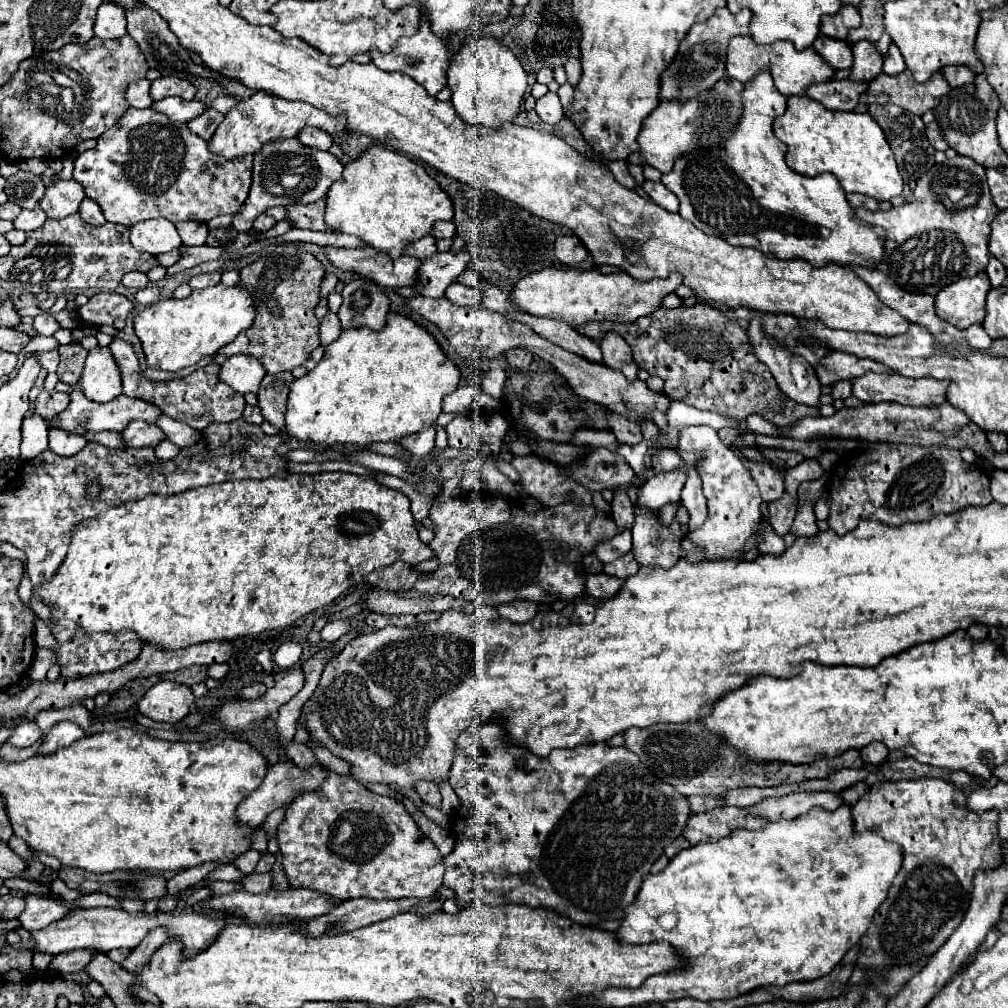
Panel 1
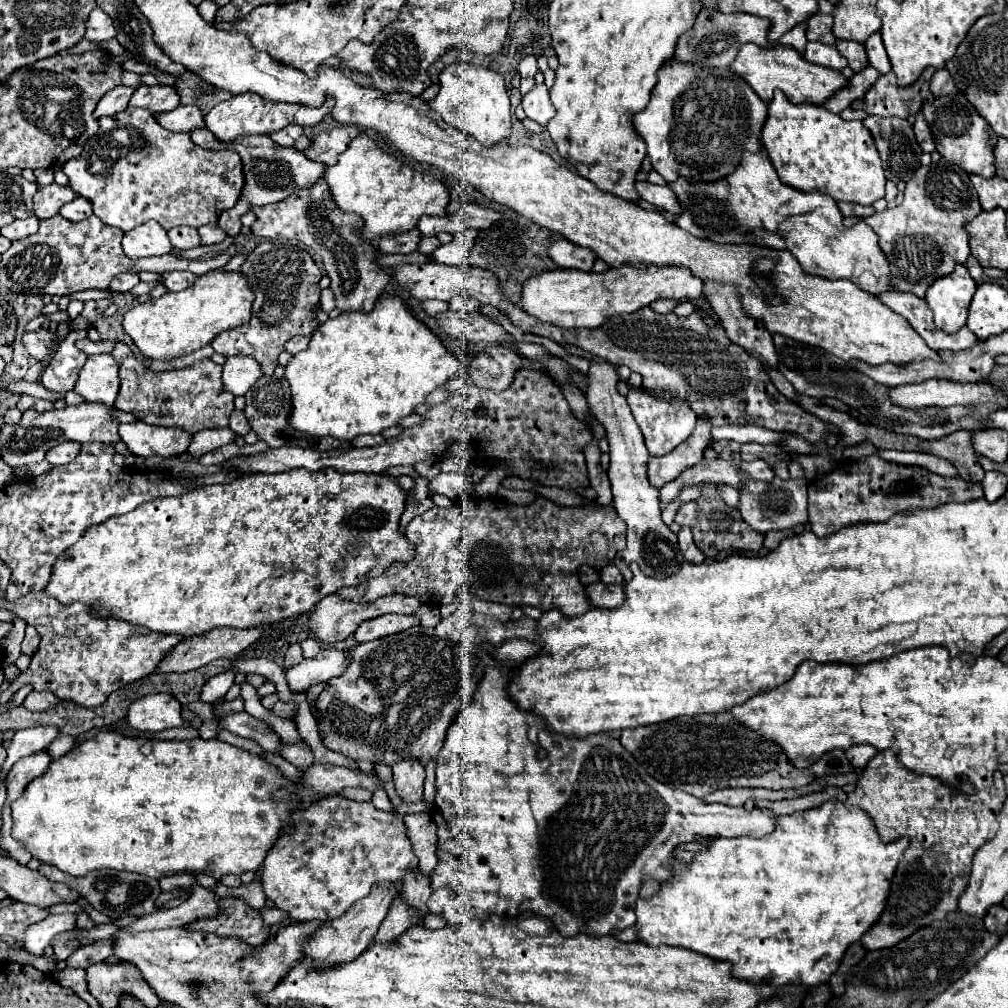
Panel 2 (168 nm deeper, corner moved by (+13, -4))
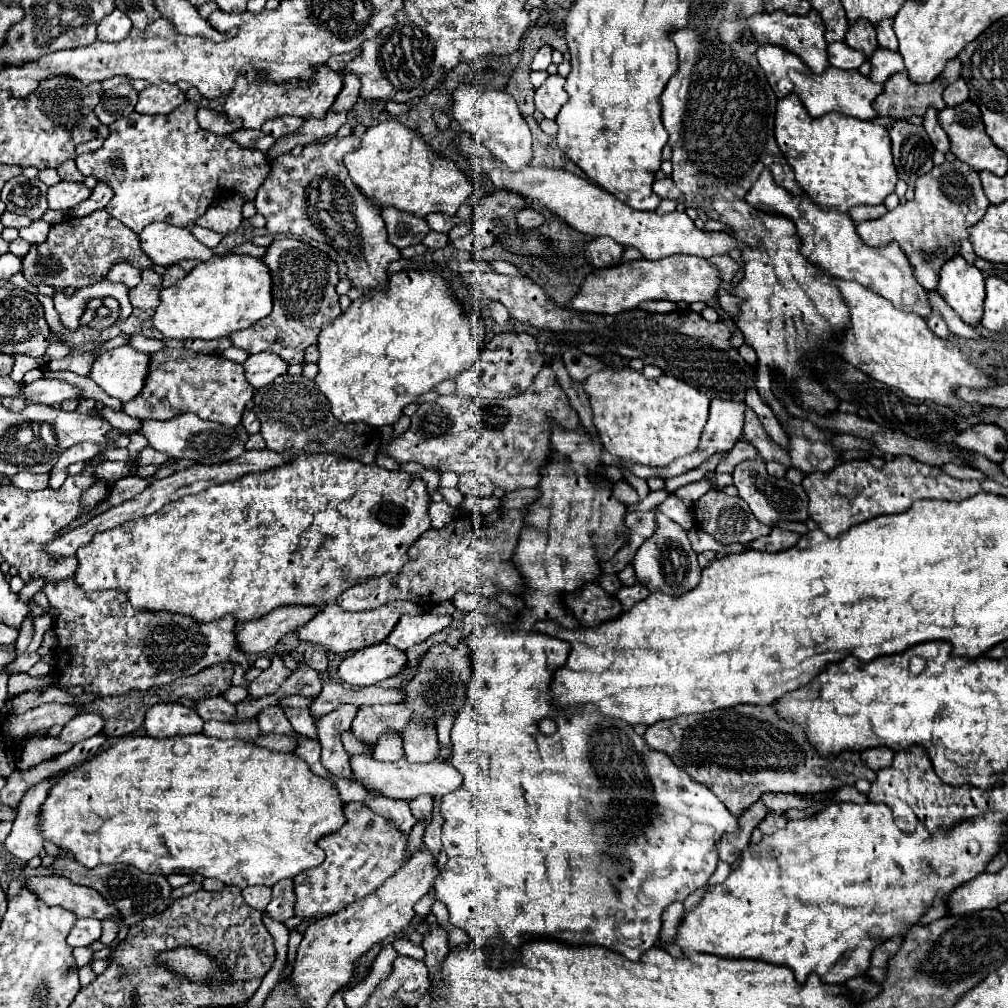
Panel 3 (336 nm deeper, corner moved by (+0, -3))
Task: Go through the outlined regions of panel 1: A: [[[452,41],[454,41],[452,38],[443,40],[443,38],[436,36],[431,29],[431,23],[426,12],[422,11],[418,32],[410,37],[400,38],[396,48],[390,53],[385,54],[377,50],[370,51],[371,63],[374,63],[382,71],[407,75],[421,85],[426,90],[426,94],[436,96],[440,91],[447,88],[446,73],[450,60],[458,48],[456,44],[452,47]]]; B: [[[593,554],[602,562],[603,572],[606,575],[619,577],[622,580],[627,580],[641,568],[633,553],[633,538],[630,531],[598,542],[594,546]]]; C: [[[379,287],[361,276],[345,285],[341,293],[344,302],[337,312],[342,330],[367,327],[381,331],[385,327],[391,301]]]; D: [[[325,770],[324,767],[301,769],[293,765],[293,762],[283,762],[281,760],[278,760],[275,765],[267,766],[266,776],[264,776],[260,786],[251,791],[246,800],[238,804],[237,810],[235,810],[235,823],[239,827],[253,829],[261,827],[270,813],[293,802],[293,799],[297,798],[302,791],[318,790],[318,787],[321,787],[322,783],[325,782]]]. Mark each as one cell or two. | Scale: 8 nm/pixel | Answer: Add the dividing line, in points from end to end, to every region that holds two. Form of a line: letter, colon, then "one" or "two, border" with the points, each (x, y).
A: one
B: two, border (632, 550), (628, 550), (620, 557), (603, 564)
C: one
D: one

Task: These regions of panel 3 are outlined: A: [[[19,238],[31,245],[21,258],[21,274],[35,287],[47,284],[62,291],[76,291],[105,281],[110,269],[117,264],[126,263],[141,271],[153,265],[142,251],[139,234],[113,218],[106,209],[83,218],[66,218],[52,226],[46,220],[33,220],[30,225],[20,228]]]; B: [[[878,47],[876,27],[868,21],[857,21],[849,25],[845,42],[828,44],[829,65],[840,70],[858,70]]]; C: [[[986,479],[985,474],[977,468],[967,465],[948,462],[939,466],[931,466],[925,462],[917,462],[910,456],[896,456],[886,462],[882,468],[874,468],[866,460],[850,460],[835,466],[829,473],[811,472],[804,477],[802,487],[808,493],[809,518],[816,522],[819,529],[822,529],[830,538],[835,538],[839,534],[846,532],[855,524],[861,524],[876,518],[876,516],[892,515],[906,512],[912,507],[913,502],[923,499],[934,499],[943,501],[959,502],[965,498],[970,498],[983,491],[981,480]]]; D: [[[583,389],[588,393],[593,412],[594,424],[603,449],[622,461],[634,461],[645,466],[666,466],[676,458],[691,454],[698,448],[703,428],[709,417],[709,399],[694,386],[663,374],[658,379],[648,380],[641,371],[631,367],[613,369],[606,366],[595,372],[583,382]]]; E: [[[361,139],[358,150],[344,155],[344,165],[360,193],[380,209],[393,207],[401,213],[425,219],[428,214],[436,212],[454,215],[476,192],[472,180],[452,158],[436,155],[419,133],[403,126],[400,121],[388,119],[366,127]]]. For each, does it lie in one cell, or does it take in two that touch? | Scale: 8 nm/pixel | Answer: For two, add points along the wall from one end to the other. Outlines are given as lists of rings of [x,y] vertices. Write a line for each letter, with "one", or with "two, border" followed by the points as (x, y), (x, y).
A: two, border (51, 226), (43, 241), (31, 245)
B: two, border (845, 41), (853, 49), (858, 50), (866, 60)
C: two, border (940, 468), (958, 479), (975, 478), (980, 481)
D: one
E: one

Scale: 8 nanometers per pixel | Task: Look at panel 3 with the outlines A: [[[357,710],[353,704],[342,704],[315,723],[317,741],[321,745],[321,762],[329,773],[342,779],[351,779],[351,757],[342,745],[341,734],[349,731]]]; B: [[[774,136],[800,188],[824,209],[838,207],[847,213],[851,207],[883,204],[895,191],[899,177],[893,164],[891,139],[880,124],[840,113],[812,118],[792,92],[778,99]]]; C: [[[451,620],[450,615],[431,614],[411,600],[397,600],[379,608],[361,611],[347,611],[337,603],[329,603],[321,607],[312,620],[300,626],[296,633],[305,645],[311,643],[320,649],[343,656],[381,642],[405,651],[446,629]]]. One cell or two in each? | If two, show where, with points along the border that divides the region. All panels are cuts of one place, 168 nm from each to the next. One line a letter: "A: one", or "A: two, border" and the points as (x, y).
A: one
B: one
C: two, border (424, 612), (415, 615), (403, 614), (383, 639), (384, 641)

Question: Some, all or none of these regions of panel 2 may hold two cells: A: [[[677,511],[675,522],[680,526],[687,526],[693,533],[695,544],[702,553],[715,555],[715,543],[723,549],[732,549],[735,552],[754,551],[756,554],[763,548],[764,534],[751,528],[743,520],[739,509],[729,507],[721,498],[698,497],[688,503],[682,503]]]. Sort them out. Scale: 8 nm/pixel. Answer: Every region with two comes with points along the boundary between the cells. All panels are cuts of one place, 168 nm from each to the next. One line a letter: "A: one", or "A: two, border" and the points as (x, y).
A: one

